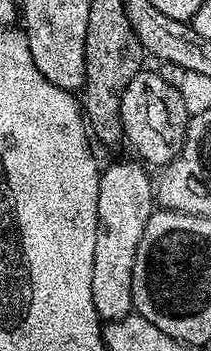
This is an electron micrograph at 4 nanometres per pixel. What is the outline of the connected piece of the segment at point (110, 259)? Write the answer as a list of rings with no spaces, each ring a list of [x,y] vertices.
[[[142,161],[115,162],[111,167],[104,169],[99,175],[99,191],[97,192],[97,244],[93,248],[93,308],[104,323],[121,320],[133,310],[133,260],[137,260],[137,244],[141,244],[141,236],[145,232],[145,224],[153,213],[153,178],[147,175],[148,167]]]

